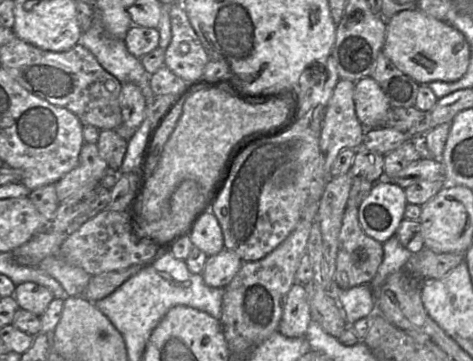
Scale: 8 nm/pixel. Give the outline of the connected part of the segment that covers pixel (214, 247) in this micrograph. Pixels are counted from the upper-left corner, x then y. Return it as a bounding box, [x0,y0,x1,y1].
[189,210,224,256]

